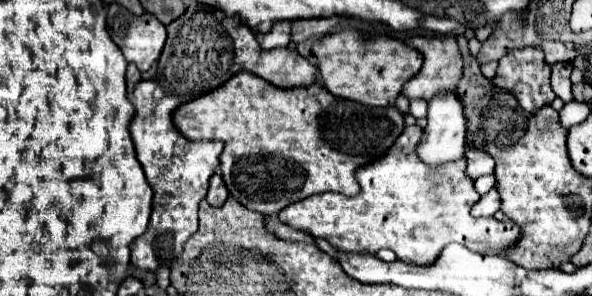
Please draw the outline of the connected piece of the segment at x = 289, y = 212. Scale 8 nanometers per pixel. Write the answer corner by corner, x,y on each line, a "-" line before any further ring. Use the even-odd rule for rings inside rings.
405,126
403,134
395,140
391,150
369,162
367,166
361,166
357,170
359,186
361,192
357,196
341,196
335,192
325,192
317,196
309,196
301,202
295,202
279,212
279,220
291,228
303,230
311,234
313,238
325,238
335,250
341,252
369,252
375,254
381,248
389,248
397,254
399,260
411,262
411,264
431,264
439,256
439,252
449,244
449,242
459,242
467,246
473,252
479,254
491,254
505,250
507,246
515,244
519,240
519,226
513,222
499,222
495,218
473,218
469,214
471,206
479,200
479,194
473,188
473,182
465,176
465,158
451,162
449,166
429,170
415,154
415,146
421,138
421,128
419,126

